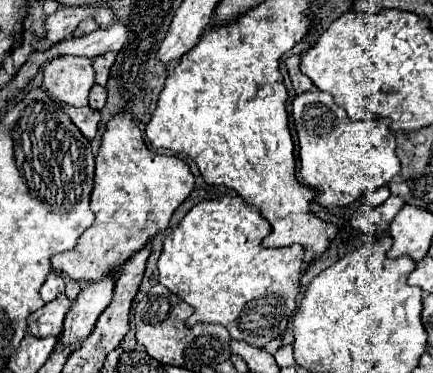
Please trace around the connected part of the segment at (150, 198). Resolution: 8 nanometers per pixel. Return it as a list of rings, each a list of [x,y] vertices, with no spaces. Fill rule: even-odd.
[[[130,113],[114,115],[96,153],[96,177],[90,199],[96,219],[74,249],[52,257],[52,267],[76,281],[96,281],[118,271],[134,251],[142,249],[158,231],[168,227],[172,213],[192,189],[194,175],[182,157],[148,149],[138,121]]]

